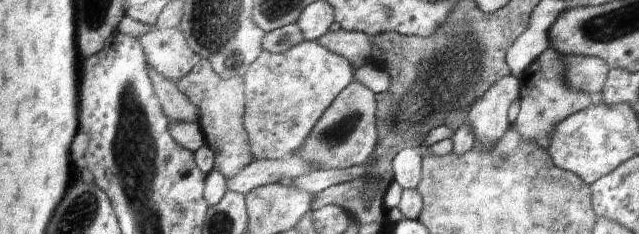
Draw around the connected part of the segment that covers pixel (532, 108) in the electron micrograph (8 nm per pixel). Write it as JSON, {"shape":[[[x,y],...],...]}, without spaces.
{"shape":[[[549,47],[535,61],[527,67],[527,71],[523,73],[520,79],[520,112],[512,124],[525,141],[535,141],[539,147],[547,149],[551,135],[555,133],[555,127],[575,115],[591,107],[594,97],[581,93],[581,91],[573,91],[571,87],[567,87],[565,83],[565,59],[558,50]]]}

